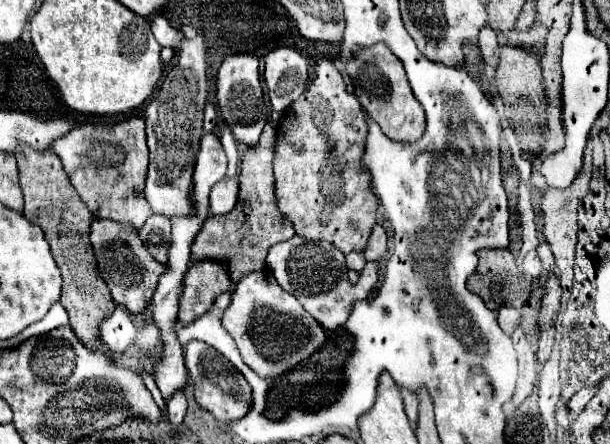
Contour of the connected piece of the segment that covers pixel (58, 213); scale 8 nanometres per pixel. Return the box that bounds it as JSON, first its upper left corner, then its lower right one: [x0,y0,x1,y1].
[16,146,114,360]

